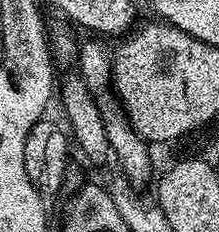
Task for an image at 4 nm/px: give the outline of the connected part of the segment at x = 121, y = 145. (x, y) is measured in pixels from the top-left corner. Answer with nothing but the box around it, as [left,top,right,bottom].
[75,37,153,189]

